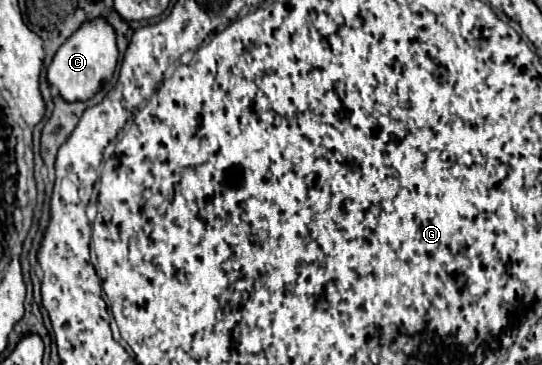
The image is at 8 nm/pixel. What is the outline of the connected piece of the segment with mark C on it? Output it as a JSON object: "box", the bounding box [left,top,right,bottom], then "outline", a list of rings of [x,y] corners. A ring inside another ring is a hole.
{"box":[48,17,118,101],"outline":[[[94,17],[84,21],[76,33],[72,33],[56,51],[50,67],[48,81],[60,91],[66,101],[86,101],[100,91],[100,87],[112,79],[118,63],[116,29],[106,17]]]}

